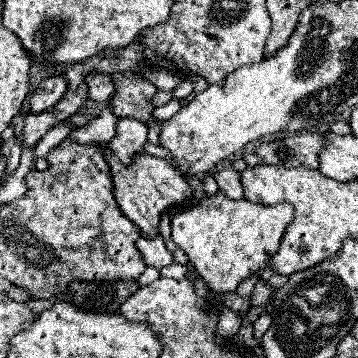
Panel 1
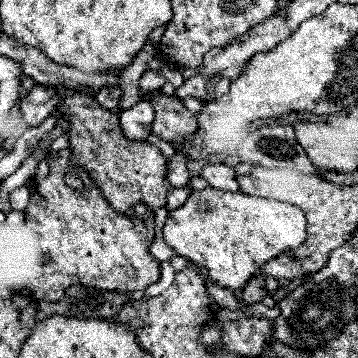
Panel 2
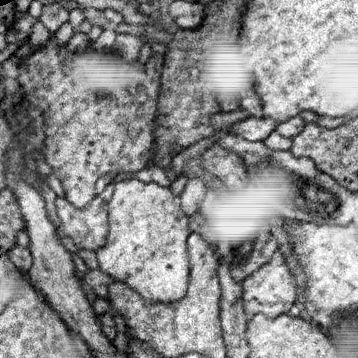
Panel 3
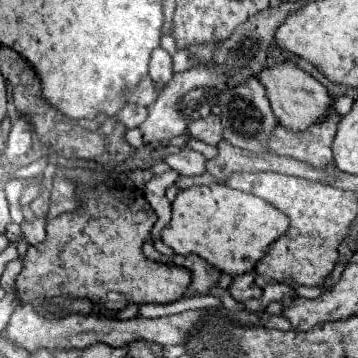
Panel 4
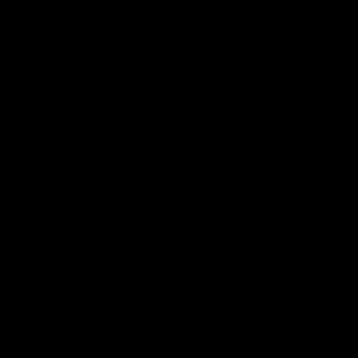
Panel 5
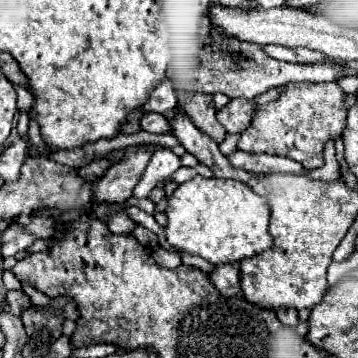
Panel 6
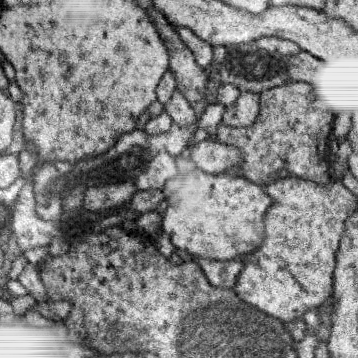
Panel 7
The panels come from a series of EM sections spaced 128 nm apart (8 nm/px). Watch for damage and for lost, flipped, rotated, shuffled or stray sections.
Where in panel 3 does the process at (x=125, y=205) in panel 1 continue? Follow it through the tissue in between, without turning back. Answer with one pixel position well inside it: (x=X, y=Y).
(x=193, y=69)

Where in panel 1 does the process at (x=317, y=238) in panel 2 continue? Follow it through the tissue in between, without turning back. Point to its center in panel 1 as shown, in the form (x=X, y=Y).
(x=330, y=212)

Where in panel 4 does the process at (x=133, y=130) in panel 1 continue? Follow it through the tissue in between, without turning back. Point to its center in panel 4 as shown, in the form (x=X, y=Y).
(x=161, y=69)

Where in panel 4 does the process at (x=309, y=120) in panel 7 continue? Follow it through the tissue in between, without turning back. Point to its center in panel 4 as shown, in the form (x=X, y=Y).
(x=313, y=146)

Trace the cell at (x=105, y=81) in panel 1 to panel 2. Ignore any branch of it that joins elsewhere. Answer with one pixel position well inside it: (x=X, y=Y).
(x=109, y=100)

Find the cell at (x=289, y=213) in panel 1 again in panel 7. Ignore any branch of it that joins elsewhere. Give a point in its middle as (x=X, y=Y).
(x=214, y=217)

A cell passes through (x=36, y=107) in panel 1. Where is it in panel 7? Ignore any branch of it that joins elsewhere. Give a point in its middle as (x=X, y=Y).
(x=5, y=170)

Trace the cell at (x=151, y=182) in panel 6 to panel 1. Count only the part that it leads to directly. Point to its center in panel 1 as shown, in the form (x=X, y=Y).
(x=229, y=180)

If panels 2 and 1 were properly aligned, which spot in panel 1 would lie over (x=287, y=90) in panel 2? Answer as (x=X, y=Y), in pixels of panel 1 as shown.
(x=287, y=90)

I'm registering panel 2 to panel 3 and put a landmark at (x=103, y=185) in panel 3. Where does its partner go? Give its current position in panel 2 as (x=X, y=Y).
(x=160, y=253)

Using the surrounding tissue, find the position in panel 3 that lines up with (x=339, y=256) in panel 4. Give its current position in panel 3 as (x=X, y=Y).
(x=157, y=355)

